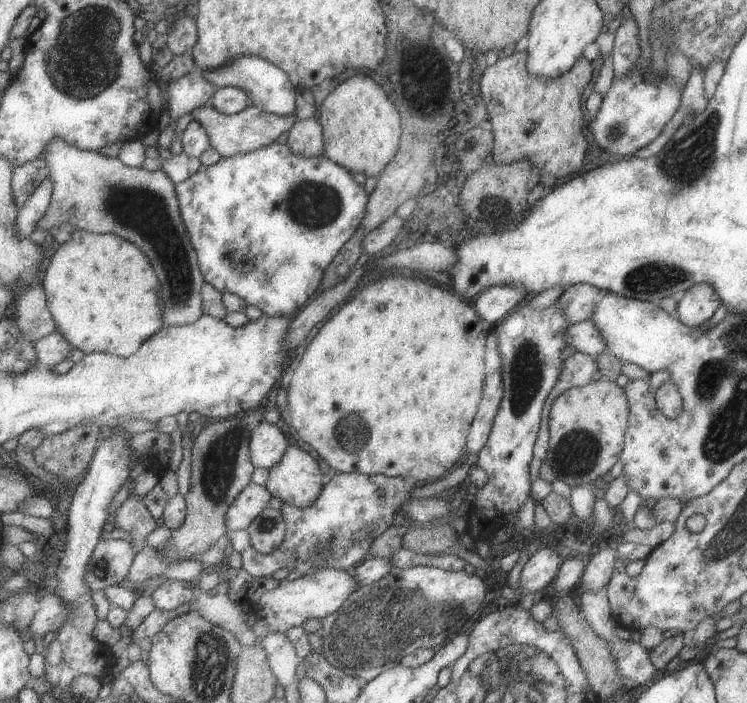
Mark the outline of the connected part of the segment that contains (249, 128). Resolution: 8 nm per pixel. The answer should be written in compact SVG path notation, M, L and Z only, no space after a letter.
M212 103L197 106L190 115L193 120L201 122L205 126L210 136L212 148L216 149L222 157L235 156L235 154L245 154L269 146L281 138L281 134L291 131L293 125L298 120L298 115L281 116L279 114L269 114L261 110L259 106L251 105L249 108L238 112L237 114L225 114L215 108Z

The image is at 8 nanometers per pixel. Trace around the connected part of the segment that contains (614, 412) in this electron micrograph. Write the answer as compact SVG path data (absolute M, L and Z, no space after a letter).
M597 379L583 386L568 388L553 400L548 413L548 440L544 461L553 471L555 479L570 487L589 484L595 478L602 477L617 462L623 448L629 405L625 391L615 382Z

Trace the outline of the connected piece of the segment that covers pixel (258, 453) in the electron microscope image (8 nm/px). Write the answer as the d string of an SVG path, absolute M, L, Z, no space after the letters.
M263 420L252 436L252 459L256 467L271 469L279 460L283 460L287 448L291 444L291 439L281 424L269 424Z

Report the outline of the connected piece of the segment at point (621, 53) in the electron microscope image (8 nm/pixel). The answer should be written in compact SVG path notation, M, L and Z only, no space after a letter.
M631 12L629 17L623 16L614 34L611 56L615 78L625 76L631 70L633 62L639 58L637 23Z

